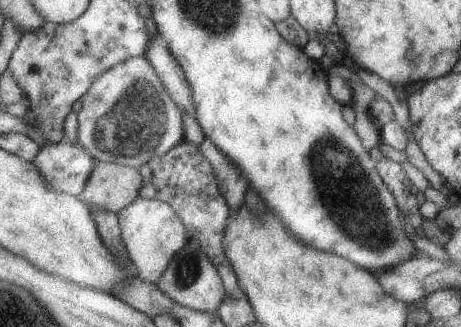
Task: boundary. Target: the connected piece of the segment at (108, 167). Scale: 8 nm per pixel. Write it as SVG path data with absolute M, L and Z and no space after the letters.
M97 160L94 174L90 177L87 189L82 193L83 198L91 207L94 215L95 210L110 210L119 214L126 207L129 207L137 198L140 197L140 191L144 184L142 173L134 167L121 164L112 164Z

